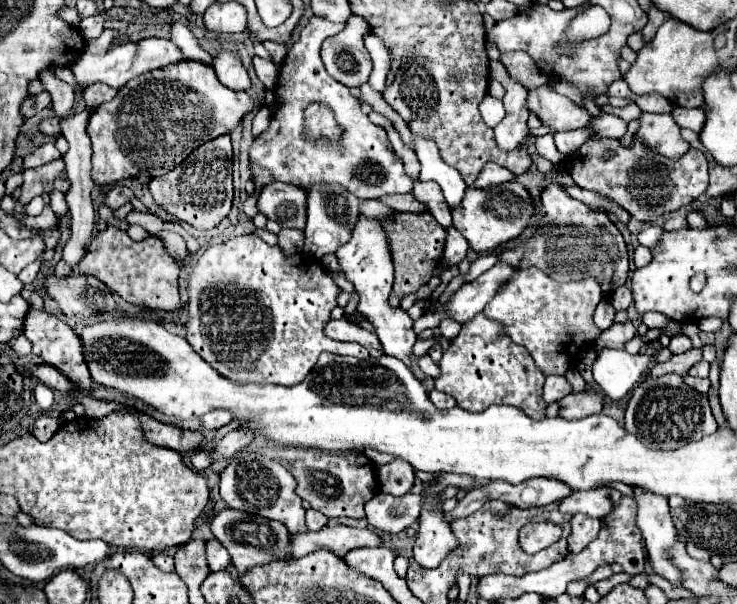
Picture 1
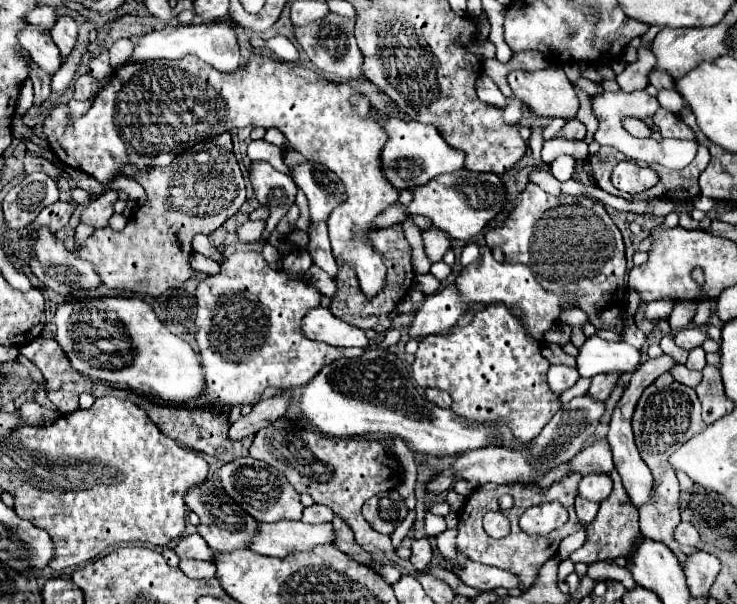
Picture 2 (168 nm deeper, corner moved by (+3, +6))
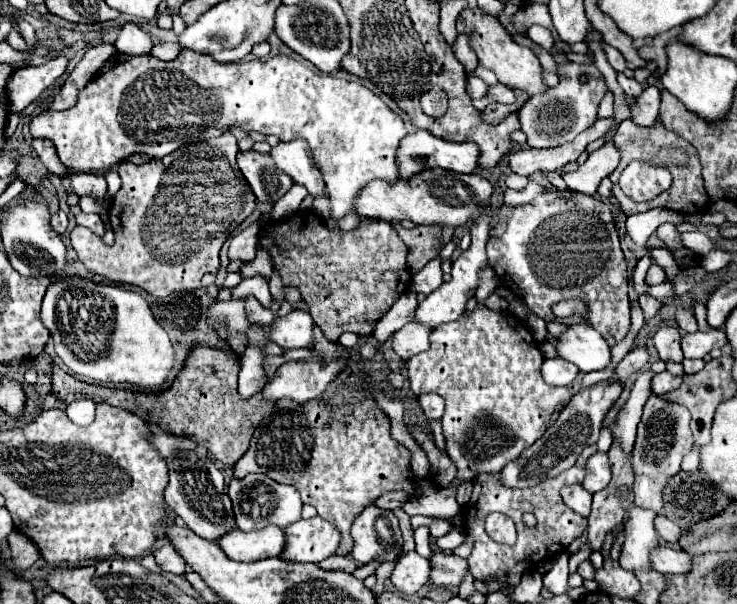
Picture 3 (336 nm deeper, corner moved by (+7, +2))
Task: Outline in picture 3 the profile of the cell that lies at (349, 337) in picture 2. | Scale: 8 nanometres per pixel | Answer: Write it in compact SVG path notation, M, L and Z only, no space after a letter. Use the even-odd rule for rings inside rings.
M291 310L283 318L275 318L271 340L283 350L291 348L313 348L313 318L309 312Z

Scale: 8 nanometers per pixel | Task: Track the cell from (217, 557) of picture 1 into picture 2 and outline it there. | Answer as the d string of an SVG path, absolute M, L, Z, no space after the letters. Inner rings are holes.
M191 534L181 538L177 544L173 544L173 550L179 558L195 558L195 560L215 560L215 550L209 548L205 538L201 534Z

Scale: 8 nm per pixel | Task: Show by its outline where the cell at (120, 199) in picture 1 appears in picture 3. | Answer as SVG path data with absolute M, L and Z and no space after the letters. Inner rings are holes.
M79 212L79 214L75 216L75 220L77 220L79 226L89 228L89 230L91 230L93 234L97 234L97 236L103 236L103 234L105 234L103 220L101 220L97 214L85 214L85 212Z

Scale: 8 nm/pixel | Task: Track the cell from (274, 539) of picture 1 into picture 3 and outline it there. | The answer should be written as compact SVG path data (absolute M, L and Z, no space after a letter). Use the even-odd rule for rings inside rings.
M151 430L147 438L153 446L157 446L161 458L169 464L169 484L165 488L165 502L167 506L185 520L185 524L201 538L205 540L217 540L225 532L237 528L233 510L231 510L231 500L225 494L225 482L221 470L215 466L215 460L209 456L207 448L197 444L191 438L185 436L175 436L169 432L159 432Z

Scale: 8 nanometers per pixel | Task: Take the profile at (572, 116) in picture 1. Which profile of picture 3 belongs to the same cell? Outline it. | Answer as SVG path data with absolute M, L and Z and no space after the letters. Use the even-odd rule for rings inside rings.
M465 8L461 10L457 18L457 30L469 36L469 44L475 50L479 64L493 70L499 82L503 82L505 86L515 86L525 92L545 92L547 90L541 78L541 64L537 56L533 54L533 50L529 50L527 46L519 46L495 16L485 14L479 8Z

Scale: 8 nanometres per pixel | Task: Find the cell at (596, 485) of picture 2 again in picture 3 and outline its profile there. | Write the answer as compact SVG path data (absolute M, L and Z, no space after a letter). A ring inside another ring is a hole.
M595 452L587 460L587 474L583 480L583 488L589 492L599 492L603 490L611 480L611 468L609 468L609 458L607 452Z

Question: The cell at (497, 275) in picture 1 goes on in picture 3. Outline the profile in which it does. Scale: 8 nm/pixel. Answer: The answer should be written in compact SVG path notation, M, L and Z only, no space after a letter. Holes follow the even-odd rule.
M407 324L405 328L401 328L399 332L393 334L393 350L401 360L409 360L411 356L429 350L429 334L431 330L427 330L421 324Z

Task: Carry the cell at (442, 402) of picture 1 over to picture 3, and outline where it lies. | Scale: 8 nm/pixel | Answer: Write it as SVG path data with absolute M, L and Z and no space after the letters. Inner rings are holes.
M421 394L419 404L421 404L427 418L441 418L443 416L445 404L443 404L443 398L439 394Z

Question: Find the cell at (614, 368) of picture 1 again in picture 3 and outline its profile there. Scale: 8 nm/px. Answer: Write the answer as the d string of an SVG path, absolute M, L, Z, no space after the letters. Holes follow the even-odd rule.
M587 322L571 324L557 336L557 354L573 362L581 372L603 370L611 362L611 350L601 334Z

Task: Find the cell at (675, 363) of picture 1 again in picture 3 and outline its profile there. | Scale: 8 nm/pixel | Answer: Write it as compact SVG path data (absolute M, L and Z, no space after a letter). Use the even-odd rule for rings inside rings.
M649 370L641 372L633 384L633 390L631 390L631 396L629 400L625 402L625 406L619 410L617 414L617 420L613 424L613 436L621 442L623 450L625 452L631 452L633 448L633 442L635 442L635 428L641 420L641 412L643 412L643 406L647 402L647 398L651 396L651 390L649 390L649 382L651 382L653 374Z

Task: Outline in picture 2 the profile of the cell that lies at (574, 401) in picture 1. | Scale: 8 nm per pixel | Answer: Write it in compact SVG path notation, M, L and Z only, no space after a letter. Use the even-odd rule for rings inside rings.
M607 374L595 376L593 382L591 382L591 386L589 386L587 396L591 396L591 398L597 400L597 402L605 402L605 400L609 398L613 386L617 384L617 378L619 378L619 376L611 376L611 374L609 374L609 376L607 376Z

